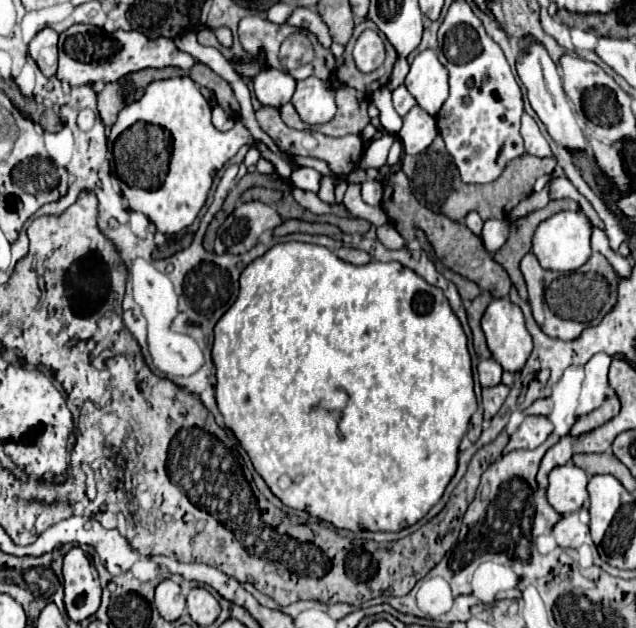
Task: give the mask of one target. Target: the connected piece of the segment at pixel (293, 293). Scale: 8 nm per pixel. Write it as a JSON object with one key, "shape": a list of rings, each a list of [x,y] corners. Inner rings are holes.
{"shape":[[[285,242],[285,244],[275,244],[273,248],[269,248],[263,256],[255,258],[243,272],[241,272],[241,290],[239,290],[239,296],[235,300],[235,304],[219,318],[217,326],[215,326],[215,344],[213,344],[213,362],[215,362],[215,368],[217,368],[217,384],[215,384],[215,392],[217,392],[217,404],[219,404],[219,412],[223,414],[223,420],[227,424],[227,428],[233,430],[233,434],[237,436],[237,440],[241,442],[243,450],[249,454],[255,470],[261,474],[261,478],[267,482],[267,486],[271,488],[271,492],[289,508],[295,508],[295,510],[305,510],[309,512],[311,516],[317,516],[337,528],[345,528],[345,530],[353,530],[353,532],[359,532],[359,526],[365,528],[365,530],[371,530],[371,532],[399,532],[411,524],[415,524],[417,520],[421,520],[437,502],[439,498],[443,496],[449,480],[453,478],[455,470],[457,470],[457,452],[459,452],[459,442],[461,438],[465,436],[467,428],[469,428],[469,420],[473,416],[473,412],[477,410],[477,400],[475,392],[473,392],[473,370],[471,370],[471,356],[469,350],[467,350],[467,336],[461,328],[461,322],[459,318],[453,314],[445,294],[441,288],[437,286],[431,286],[429,282],[425,282],[421,276],[417,276],[413,270],[401,266],[399,262],[377,262],[377,260],[371,260],[369,264],[363,264],[363,266],[355,266],[355,264],[349,264],[349,262],[343,262],[341,258],[337,258],[331,250],[327,250],[325,246],[315,246],[315,244],[303,244],[303,242]],[[335,390],[343,390],[347,394],[347,404],[343,404],[345,408],[331,408],[331,404],[325,400],[327,394],[335,392]]]}

